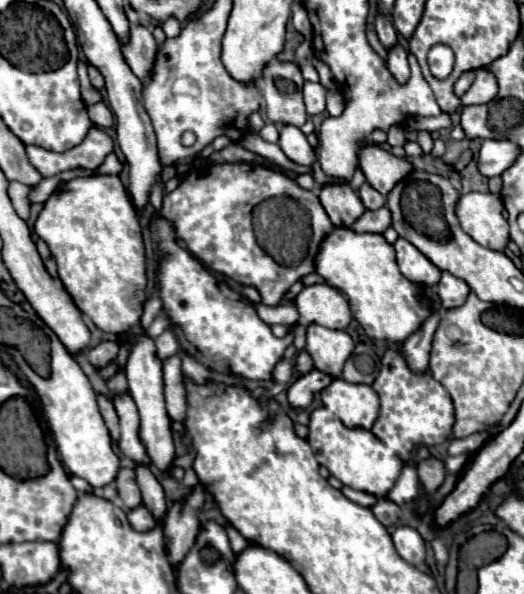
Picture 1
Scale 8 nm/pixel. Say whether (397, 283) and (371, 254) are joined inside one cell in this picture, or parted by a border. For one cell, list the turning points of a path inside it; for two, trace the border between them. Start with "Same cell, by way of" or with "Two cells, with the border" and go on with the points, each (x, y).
Same cell, by way of (383, 278)

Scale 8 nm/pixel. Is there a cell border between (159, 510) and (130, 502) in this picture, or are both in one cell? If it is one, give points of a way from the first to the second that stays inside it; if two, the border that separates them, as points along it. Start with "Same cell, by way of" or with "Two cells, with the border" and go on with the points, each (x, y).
Two cells, with the border (132, 464), (134, 471), (136, 472), (136, 483), (138, 484), (138, 487), (140, 488), (140, 493), (142, 494), (142, 504)

